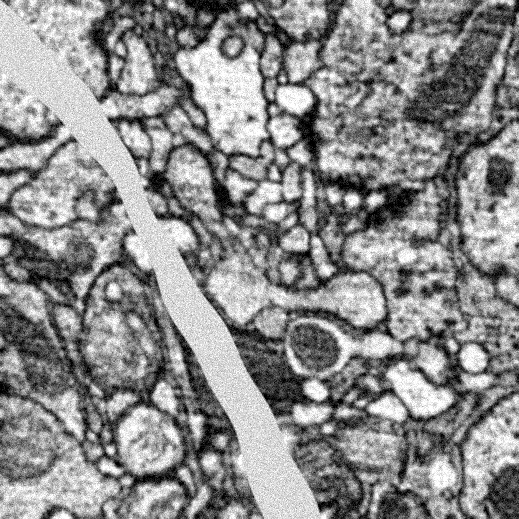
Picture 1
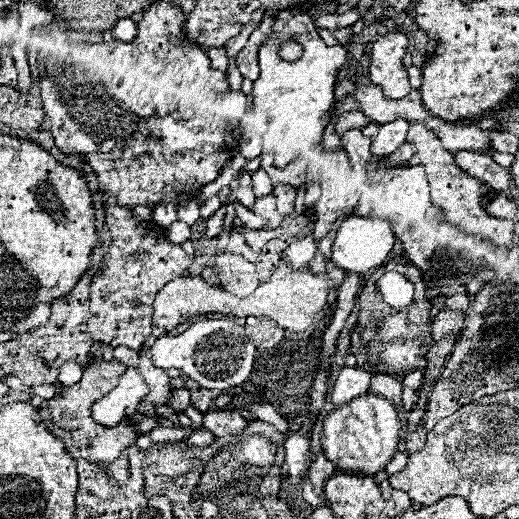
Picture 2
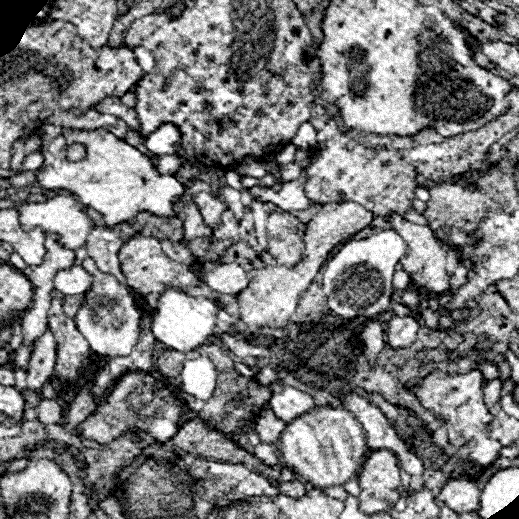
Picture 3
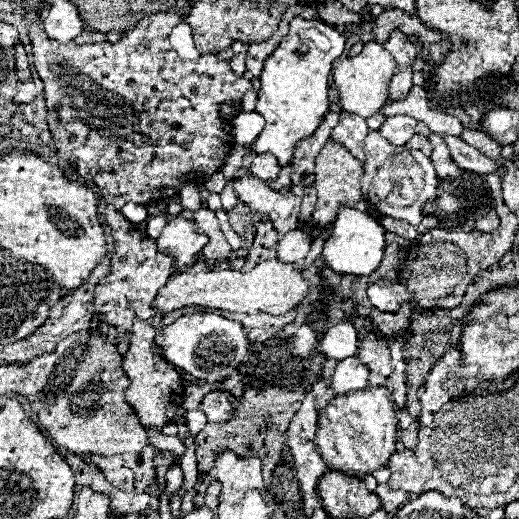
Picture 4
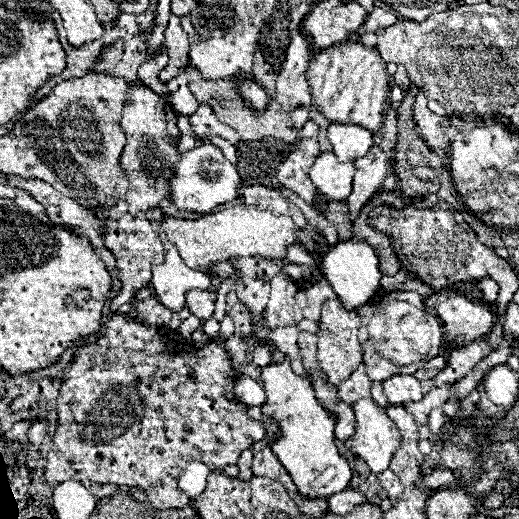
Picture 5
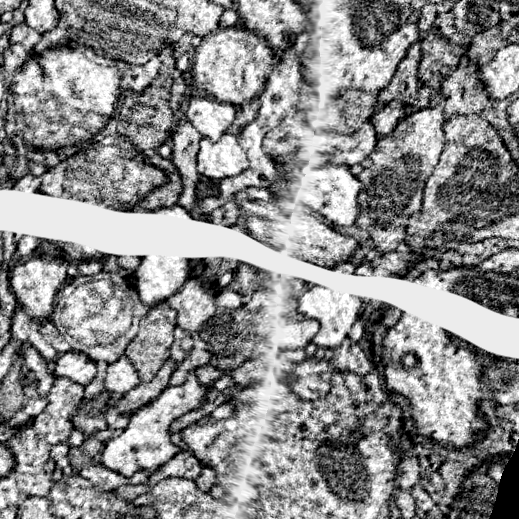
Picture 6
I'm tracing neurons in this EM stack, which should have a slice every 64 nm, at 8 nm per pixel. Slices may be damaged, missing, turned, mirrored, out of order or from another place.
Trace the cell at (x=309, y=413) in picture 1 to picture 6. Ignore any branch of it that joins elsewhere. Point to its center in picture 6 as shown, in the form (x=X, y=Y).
(x=348, y=149)

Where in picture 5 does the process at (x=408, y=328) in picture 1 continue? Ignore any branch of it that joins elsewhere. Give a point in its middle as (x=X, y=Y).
(x=132, y=238)

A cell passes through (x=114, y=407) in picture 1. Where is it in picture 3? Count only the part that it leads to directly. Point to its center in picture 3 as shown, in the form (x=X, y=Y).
(x=268, y=428)

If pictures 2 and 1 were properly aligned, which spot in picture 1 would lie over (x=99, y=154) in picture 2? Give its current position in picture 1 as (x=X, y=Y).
(x=444, y=140)

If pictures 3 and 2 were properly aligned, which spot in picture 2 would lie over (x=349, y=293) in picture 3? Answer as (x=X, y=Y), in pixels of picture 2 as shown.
(x=231, y=352)

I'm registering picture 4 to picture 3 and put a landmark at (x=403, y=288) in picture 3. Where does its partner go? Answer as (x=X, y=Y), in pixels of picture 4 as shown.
(x=186, y=387)

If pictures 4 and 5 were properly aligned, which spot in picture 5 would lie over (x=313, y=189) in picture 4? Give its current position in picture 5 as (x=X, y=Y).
(x=315, y=328)

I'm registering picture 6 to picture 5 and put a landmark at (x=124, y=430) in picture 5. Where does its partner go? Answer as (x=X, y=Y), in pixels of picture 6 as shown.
(x=328, y=481)

